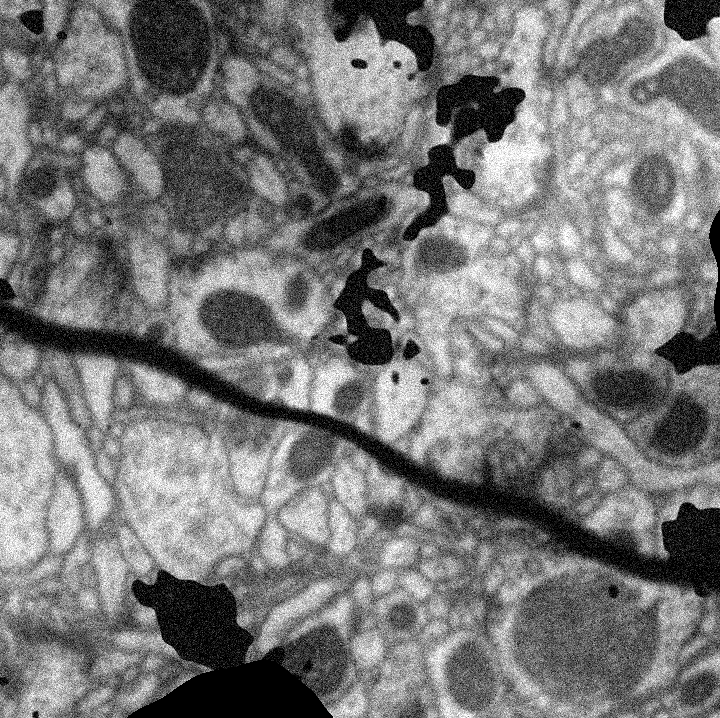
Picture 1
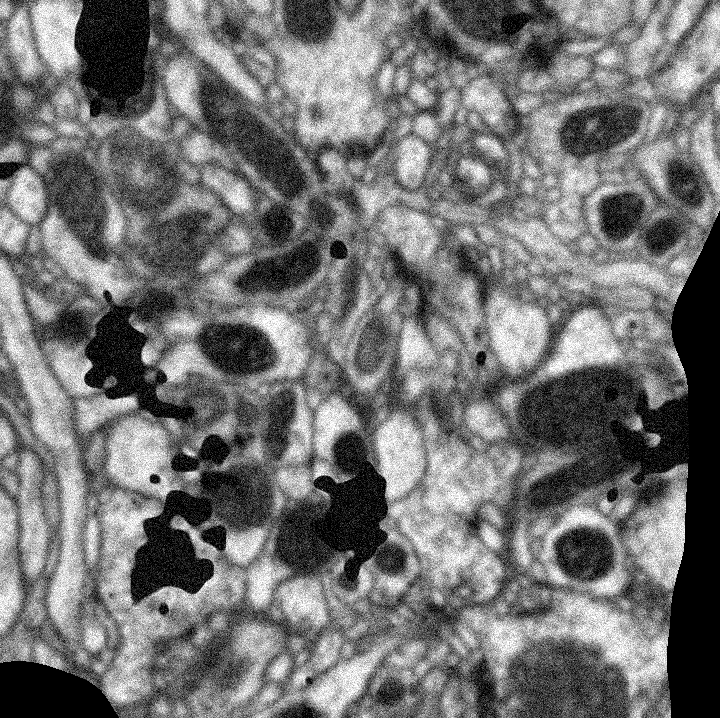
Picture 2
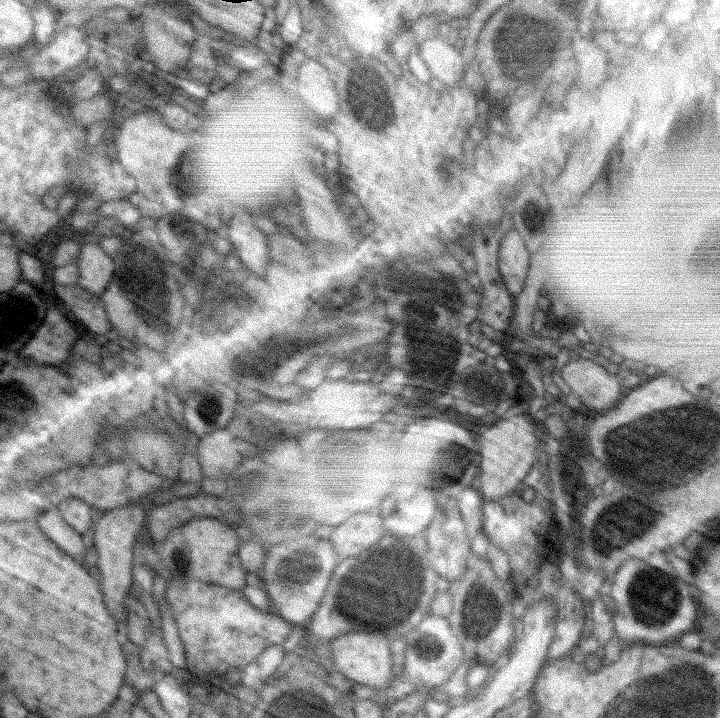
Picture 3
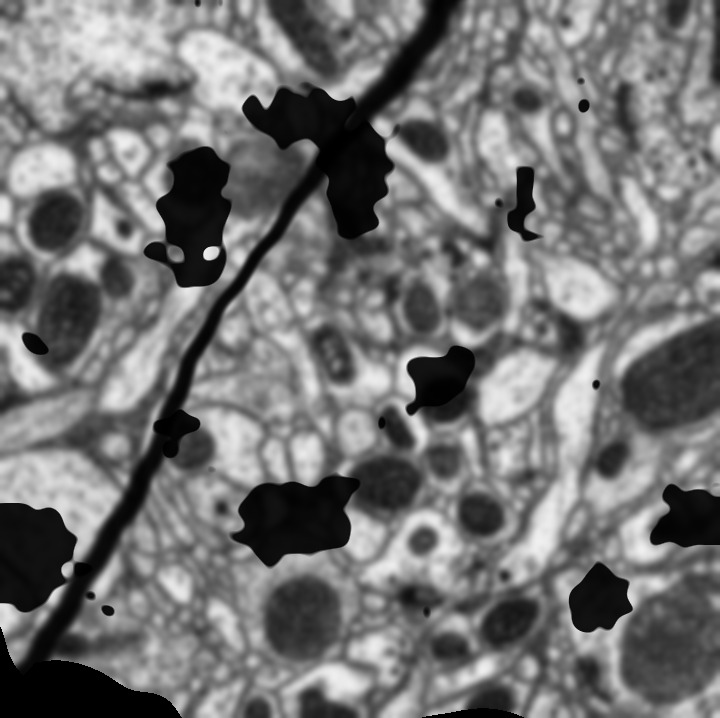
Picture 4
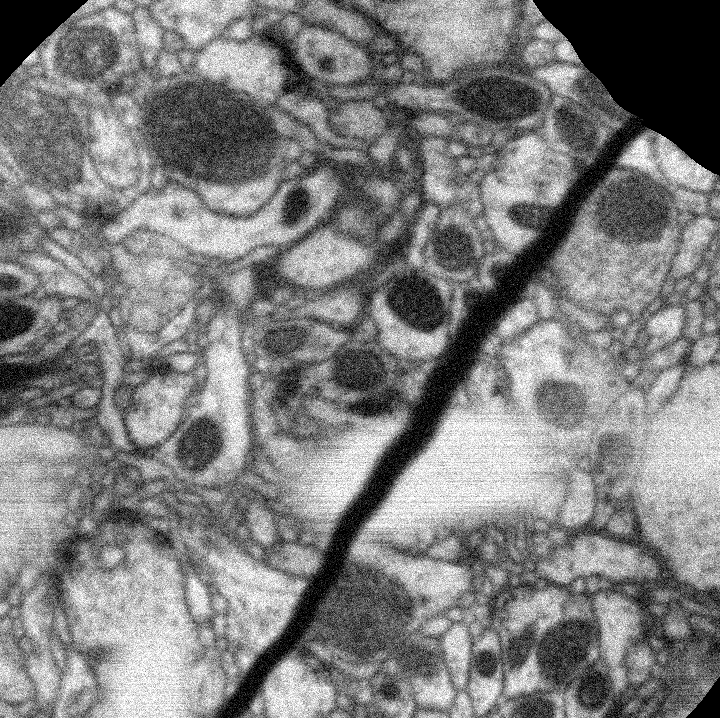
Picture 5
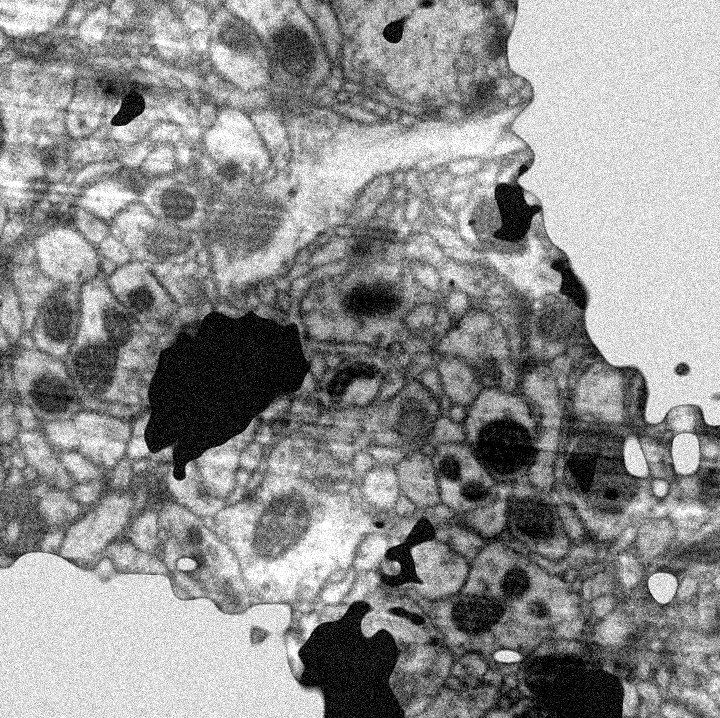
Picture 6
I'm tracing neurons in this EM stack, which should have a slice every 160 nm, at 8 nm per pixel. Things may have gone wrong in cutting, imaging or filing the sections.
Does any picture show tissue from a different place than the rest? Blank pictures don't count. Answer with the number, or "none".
none

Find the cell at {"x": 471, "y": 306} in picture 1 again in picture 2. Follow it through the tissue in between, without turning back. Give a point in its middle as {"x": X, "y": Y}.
{"x": 435, "y": 259}

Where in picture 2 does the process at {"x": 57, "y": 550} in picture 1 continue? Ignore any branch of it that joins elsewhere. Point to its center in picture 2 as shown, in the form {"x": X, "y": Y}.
{"x": 34, "y": 540}

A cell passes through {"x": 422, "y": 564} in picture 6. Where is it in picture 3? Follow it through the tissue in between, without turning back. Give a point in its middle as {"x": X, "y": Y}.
{"x": 363, "y": 658}

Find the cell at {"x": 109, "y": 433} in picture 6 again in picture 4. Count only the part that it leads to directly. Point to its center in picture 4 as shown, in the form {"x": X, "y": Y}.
{"x": 12, "y": 338}

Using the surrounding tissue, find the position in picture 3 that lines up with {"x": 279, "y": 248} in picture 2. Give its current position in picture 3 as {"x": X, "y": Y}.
{"x": 331, "y": 315}

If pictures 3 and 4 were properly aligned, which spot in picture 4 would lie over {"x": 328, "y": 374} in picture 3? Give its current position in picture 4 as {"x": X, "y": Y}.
{"x": 334, "y": 267}

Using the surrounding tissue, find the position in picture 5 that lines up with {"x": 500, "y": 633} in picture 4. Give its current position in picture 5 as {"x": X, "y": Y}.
{"x": 536, "y": 101}

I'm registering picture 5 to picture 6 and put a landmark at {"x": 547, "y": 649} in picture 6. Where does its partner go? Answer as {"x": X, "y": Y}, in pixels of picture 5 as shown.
{"x": 547, "y": 144}

